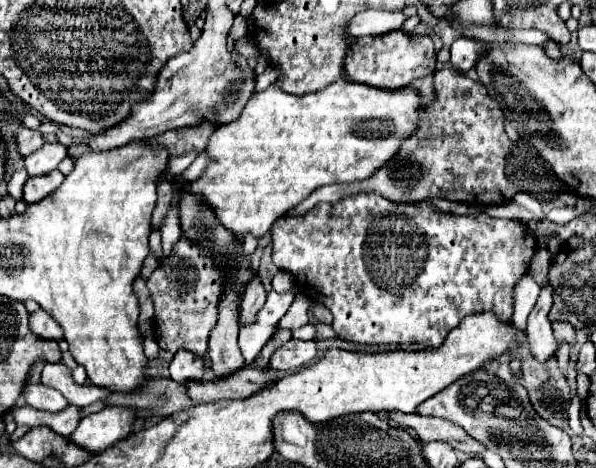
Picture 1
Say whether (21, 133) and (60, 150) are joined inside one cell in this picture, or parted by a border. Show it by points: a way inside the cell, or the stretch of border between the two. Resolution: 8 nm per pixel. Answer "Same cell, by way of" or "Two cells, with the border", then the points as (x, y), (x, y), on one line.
Two cells, with the border (23, 158), (26, 158), (28, 155), (31, 155), (34, 151), (40, 149), (40, 147), (42, 147), (42, 145), (47, 140)

